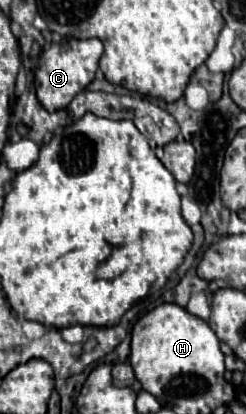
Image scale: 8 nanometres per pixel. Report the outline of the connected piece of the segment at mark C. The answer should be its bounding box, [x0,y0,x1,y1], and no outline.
[35,39,103,111]

